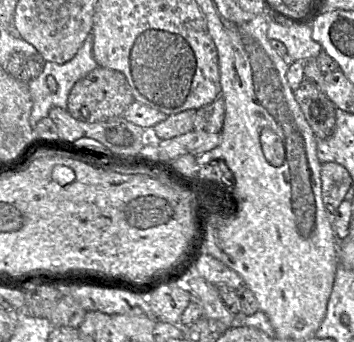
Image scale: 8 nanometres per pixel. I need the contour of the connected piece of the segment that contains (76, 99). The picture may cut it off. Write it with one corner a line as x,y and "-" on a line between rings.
97,67
75,83
69,93
66,110
77,120
97,122
122,116
134,101
130,86
123,73
114,69

